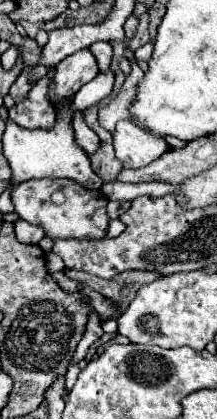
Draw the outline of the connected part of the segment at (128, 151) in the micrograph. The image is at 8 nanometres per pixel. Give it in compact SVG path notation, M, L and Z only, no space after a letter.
M122 120L114 132L114 148L124 168L142 168L166 152L168 144L164 138L148 134L136 128L132 122Z

